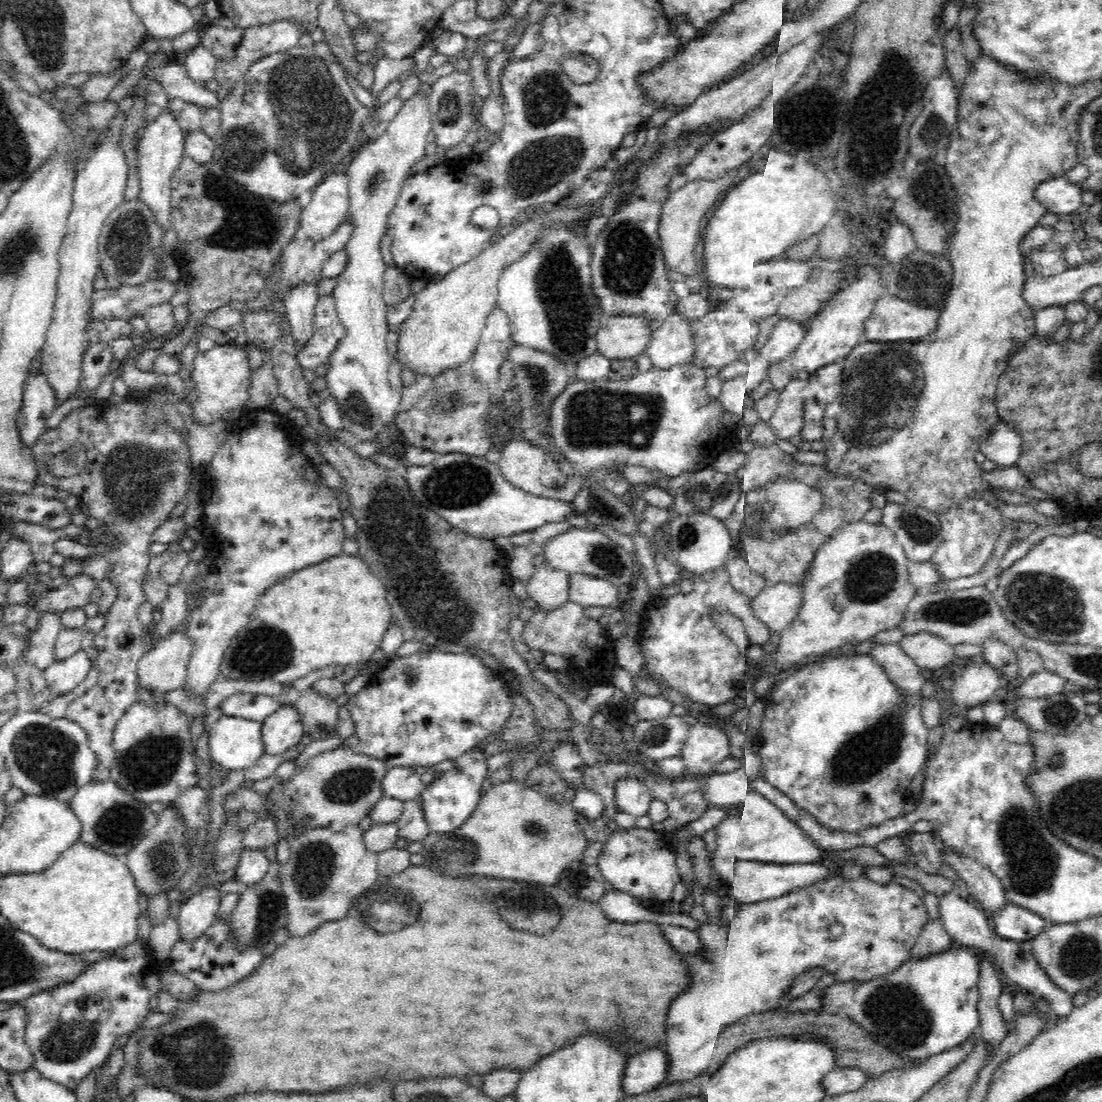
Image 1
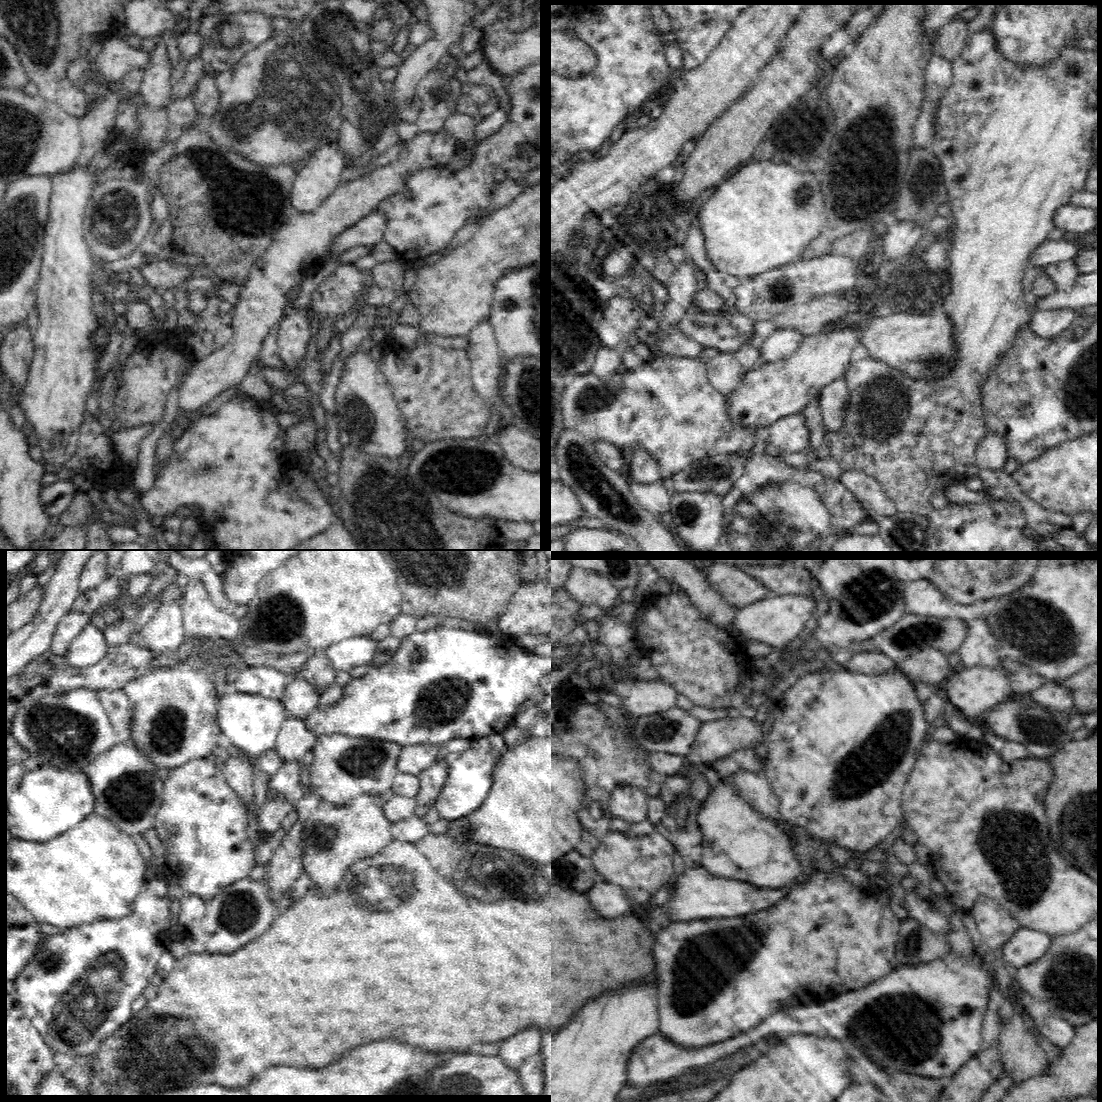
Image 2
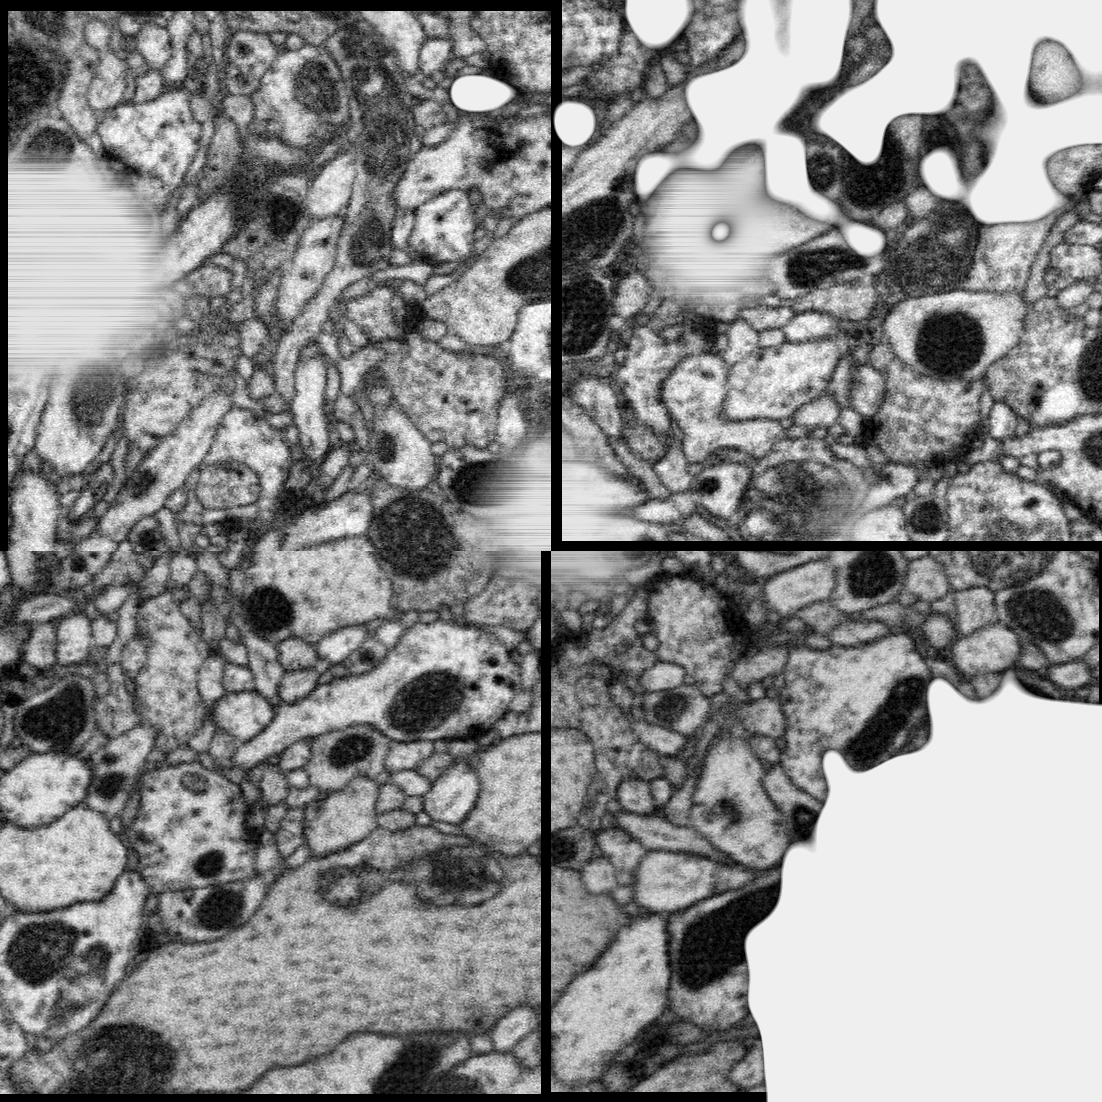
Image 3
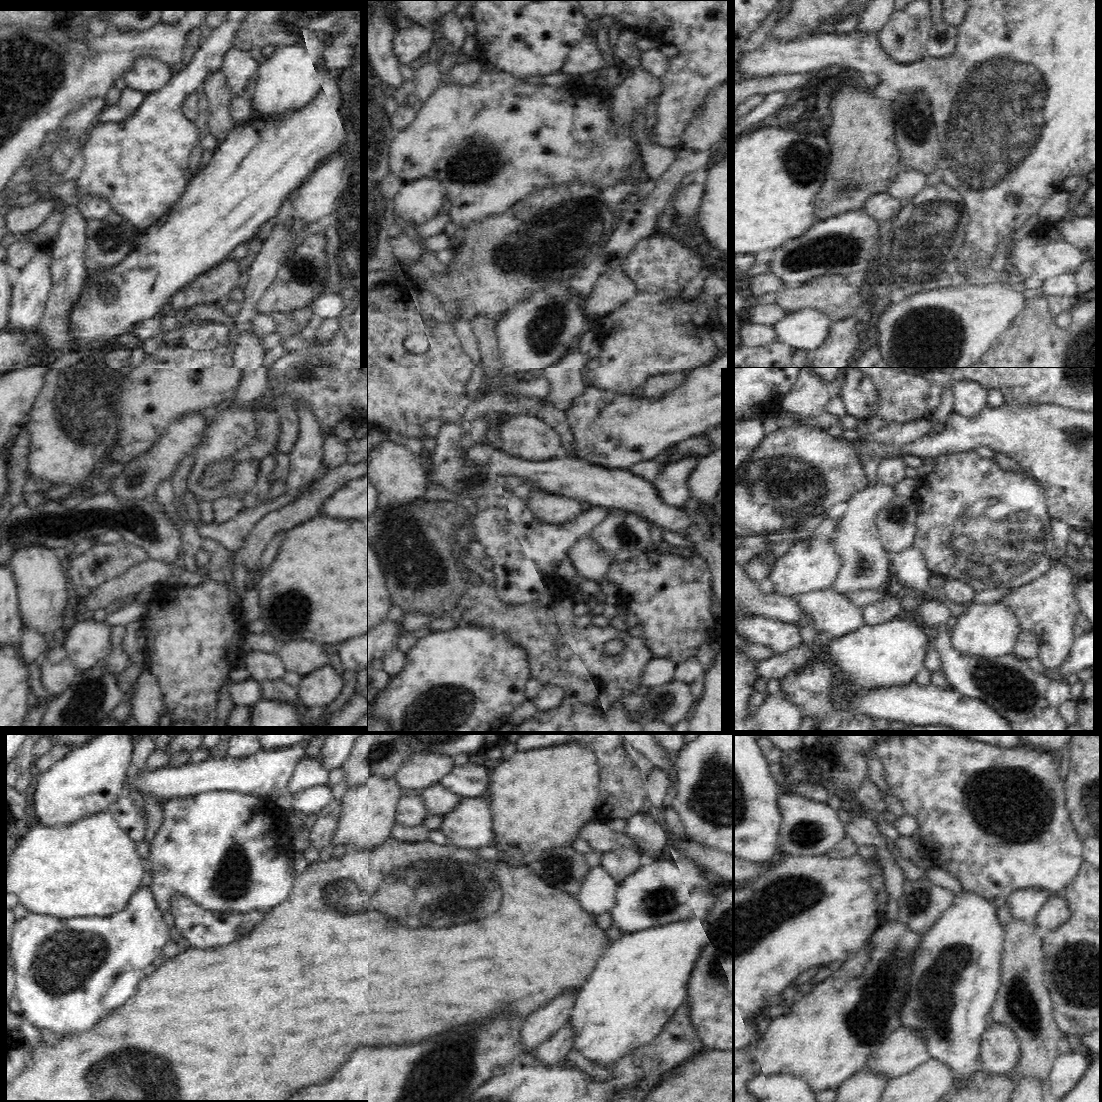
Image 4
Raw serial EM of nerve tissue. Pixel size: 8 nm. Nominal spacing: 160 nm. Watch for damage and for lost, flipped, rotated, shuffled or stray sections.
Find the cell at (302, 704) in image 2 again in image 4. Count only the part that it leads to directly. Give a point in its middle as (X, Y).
(321, 688)

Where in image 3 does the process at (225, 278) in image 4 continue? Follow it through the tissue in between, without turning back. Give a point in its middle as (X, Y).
(211, 281)

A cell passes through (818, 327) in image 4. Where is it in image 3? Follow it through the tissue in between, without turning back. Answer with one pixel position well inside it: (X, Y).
(806, 326)

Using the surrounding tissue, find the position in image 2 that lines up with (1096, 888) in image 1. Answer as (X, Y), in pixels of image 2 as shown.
(1089, 910)

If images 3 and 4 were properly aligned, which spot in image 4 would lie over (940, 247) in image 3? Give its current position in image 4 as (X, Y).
(918, 247)

